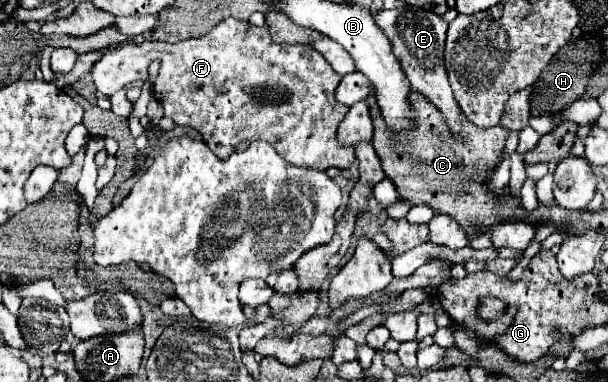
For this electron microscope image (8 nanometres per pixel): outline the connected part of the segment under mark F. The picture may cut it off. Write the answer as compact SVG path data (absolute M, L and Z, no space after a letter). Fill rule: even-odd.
M226 17L210 33L202 37L192 37L180 43L154 43L144 41L142 45L122 45L110 49L92 67L94 85L102 95L114 95L122 87L136 81L150 81L154 99L164 107L164 115L176 125L188 125L196 129L204 143L216 153L216 157L226 159L242 141L266 141L270 143L290 165L326 171L330 167L348 169L354 163L354 147L338 145L336 129L338 123L348 113L348 107L336 101L336 87L342 79L320 53L310 49L310 45L288 45L274 43L266 27L256 27L248 21L238 21ZM158 59L158 77L152 79L148 73L150 63Z

